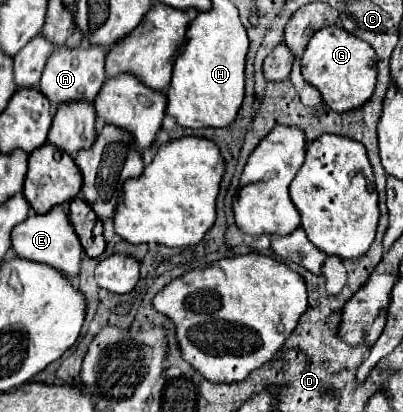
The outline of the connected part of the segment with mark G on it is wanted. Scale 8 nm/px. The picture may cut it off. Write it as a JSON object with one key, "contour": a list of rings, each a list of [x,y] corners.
{"contour":[[[327,26],[309,40],[301,58],[301,72],[303,78],[321,92],[323,102],[331,110],[347,112],[363,106],[371,98],[377,78],[377,56],[365,40],[359,40],[351,32],[347,34],[345,28]]]}

